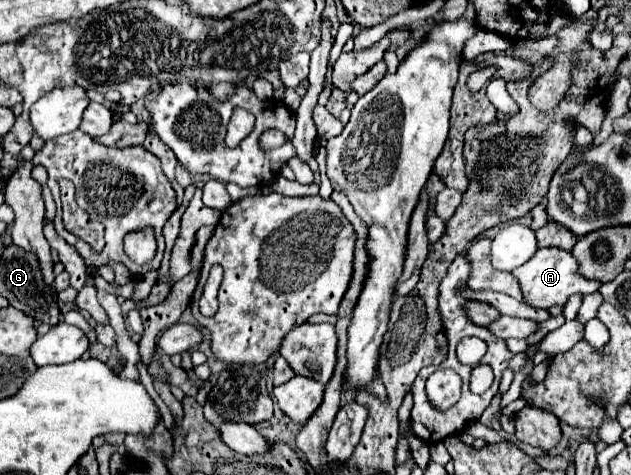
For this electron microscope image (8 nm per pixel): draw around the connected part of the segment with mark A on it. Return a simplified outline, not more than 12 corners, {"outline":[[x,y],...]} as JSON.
{"outline":[[541,247],[513,269],[525,303],[563,305],[601,281],[579,273],[571,251]]}

